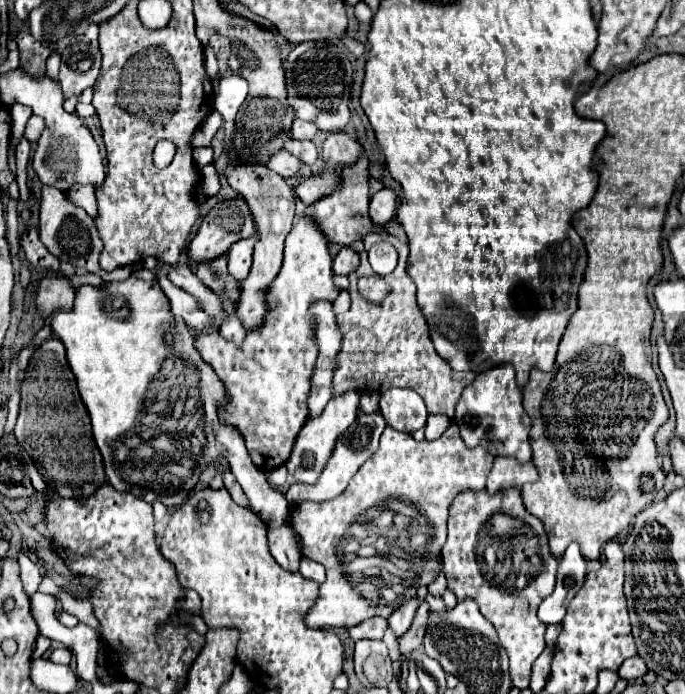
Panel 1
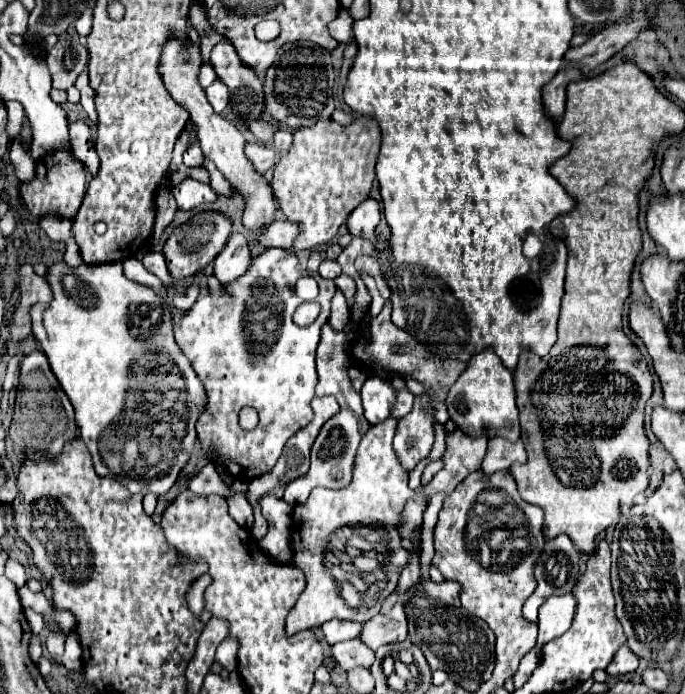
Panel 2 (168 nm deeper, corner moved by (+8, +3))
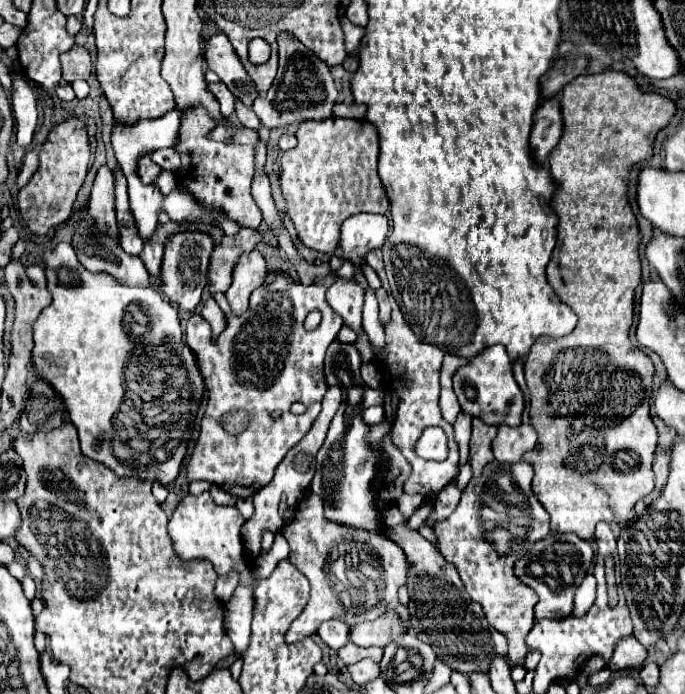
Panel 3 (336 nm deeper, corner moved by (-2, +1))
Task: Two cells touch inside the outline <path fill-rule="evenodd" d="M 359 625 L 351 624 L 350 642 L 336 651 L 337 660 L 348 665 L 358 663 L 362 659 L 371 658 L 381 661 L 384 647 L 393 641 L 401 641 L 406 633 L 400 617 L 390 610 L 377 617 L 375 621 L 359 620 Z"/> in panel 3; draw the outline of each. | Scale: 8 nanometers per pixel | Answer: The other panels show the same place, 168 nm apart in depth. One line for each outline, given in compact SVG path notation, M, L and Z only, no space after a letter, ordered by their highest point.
M390 610L377 617L375 621L359 620L359 625L351 624L350 642L358 647L381 647L384 648L388 643L401 641L406 633L400 617Z
M348 642L336 653L338 654L336 659L348 666L366 658L379 662L382 659L381 657L383 657L384 649L376 646L358 647L355 643Z

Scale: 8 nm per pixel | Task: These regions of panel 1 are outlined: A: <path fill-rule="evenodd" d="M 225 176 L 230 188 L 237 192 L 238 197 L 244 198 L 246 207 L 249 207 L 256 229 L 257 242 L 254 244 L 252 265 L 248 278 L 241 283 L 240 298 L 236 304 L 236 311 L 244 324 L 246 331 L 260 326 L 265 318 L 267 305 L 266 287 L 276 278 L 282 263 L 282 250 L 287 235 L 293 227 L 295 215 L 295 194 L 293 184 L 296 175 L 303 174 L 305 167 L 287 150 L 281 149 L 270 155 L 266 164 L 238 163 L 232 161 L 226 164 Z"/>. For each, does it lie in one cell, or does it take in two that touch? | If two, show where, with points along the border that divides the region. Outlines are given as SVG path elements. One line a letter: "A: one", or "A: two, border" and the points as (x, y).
A: two, border (267, 165), (283, 178), (289, 180)

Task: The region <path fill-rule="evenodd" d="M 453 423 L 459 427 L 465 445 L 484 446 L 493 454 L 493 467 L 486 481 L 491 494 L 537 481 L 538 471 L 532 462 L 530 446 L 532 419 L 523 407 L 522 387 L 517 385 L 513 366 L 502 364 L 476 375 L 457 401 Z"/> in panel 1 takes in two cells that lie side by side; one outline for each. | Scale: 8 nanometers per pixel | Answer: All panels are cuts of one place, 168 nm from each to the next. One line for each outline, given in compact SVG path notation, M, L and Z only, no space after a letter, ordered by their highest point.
M509 364L476 375L457 401L453 423L459 427L461 438L469 448L484 446L494 457L510 456L522 464L532 461L532 419L523 407L522 387L517 385L516 371Z
M496 456L486 481L486 489L496 494L512 487L521 488L537 479L538 471L532 461L522 464L510 456Z

